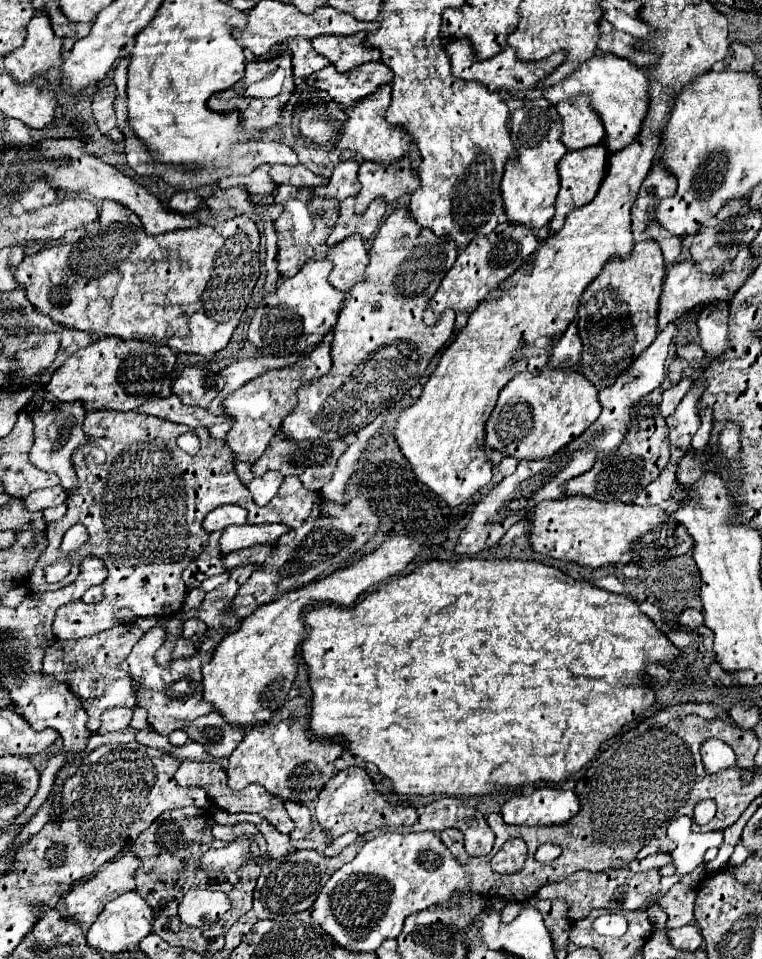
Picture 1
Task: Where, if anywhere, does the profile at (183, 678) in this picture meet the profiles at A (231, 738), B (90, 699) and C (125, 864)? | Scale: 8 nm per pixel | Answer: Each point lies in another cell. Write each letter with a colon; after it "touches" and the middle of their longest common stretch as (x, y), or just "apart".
A: touches (197, 718)
B: touches (130, 673)
C: apart

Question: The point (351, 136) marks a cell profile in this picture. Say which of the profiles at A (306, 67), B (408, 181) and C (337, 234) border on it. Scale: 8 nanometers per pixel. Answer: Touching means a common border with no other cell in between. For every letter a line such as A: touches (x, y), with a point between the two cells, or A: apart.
A: apart
B: touches (385, 164)
C: apart

